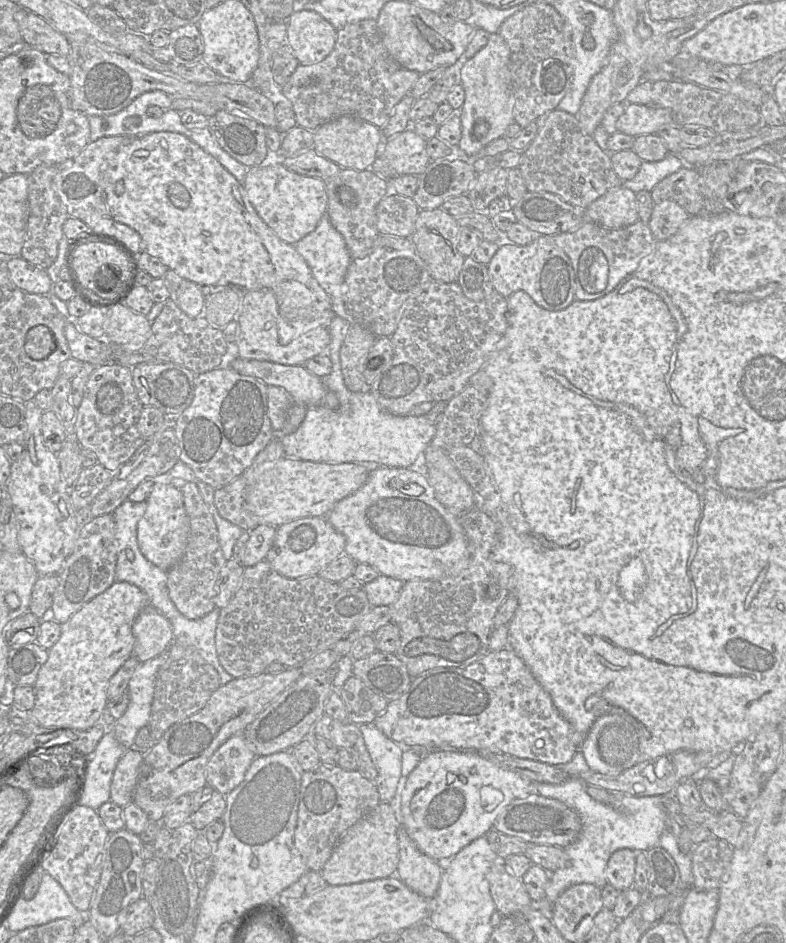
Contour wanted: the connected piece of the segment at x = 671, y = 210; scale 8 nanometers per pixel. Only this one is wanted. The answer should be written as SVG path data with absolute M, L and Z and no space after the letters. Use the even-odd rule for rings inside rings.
M663 200L658 204L654 204L647 225L654 239L663 241L675 234L689 217L689 214L676 202Z

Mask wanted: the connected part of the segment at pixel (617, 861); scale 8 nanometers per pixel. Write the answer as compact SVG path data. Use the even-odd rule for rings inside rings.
M624 848L615 851L606 868L607 883L622 892L633 886L637 852Z

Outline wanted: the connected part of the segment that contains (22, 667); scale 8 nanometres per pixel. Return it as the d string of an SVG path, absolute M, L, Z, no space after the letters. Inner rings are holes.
M37 642L9 647L7 679L14 686L33 686L41 667L48 660L48 650Z

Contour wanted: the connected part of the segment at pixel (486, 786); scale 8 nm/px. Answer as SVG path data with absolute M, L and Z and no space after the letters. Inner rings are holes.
M430 750L401 782L401 825L423 853L445 863L472 841L493 829L497 816L513 800L526 798L534 790L534 782L495 765L478 751Z

